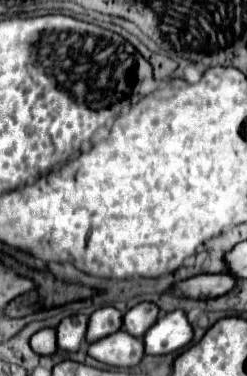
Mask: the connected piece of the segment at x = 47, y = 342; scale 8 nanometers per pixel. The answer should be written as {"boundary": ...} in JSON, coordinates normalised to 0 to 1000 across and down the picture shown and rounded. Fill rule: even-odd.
{"boundary":[[[174,872],[150,888],[126,894],[126,926],[134,936],[166,947],[198,947],[231,931],[231,904],[223,904],[223,878],[215,872]]]}

